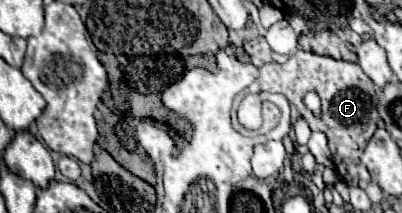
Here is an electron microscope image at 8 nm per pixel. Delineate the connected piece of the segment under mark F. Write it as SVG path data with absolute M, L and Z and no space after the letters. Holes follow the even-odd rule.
M297 50L283 64L269 62L269 64L261 66L257 82L263 92L279 92L279 94L287 96L287 100L297 106L299 114L309 120L311 130L319 130L319 132L327 134L331 158L333 158L335 170L339 172L343 182L357 184L359 188L367 188L371 178L369 178L367 168L359 162L359 156L377 128L377 120L379 120L377 98L379 96L377 96L373 80L361 70L359 64ZM307 92L319 94L321 116L315 116L313 112L309 112L305 108L303 96Z

